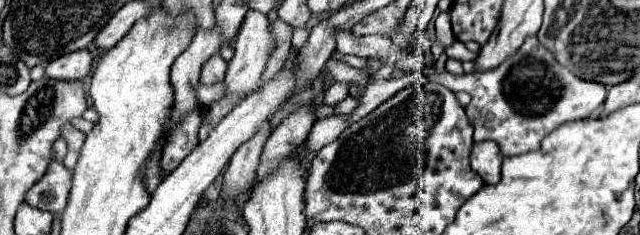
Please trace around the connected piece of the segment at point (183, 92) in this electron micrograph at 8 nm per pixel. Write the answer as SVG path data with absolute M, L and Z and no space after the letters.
M218 25L212 29L198 29L190 47L172 65L172 87L174 87L174 107L172 107L172 129L178 121L192 109L198 107L194 85L198 83L202 63L218 53L222 45L222 35L218 35Z

